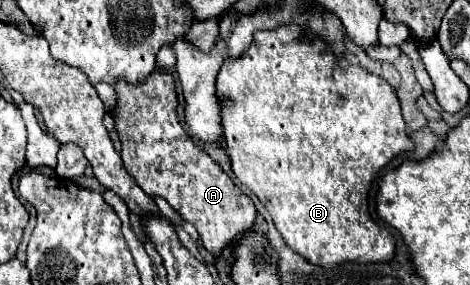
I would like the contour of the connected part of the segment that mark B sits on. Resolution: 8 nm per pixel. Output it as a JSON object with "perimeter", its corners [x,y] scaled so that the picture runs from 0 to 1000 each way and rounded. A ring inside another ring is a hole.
{"perimeter":[[[606,88],[585,109],[551,109],[551,116],[543,116],[543,137],[538,137],[534,165],[526,172],[526,186],[500,214],[483,214],[483,228],[474,228],[462,263],[462,326],[466,326],[466,340],[483,347],[479,382],[474,382],[474,481],[479,481],[479,523],[491,551],[496,600],[500,600],[504,628],[521,656],[530,656],[551,691],[551,705],[564,719],[564,733],[572,740],[572,754],[577,754],[589,811],[606,839],[606,853],[628,888],[636,888],[645,909],[653,909],[662,930],[683,930],[691,944],[704,944],[704,937],[730,930],[730,923],[832,916],[840,902],[840,846],[836,846],[836,832],[811,825],[806,789],[789,768],[789,754],[781,740],[781,698],[785,698],[785,663],[789,663],[794,621],[832,558],[879,523],[879,495],[870,488],[870,474],[862,460],[862,425],[853,411],[840,312],[815,270],[802,270],[802,263],[768,242],[764,228],[743,221],[738,207],[713,214],[709,186],[691,179],[691,158],[679,137],[670,137],[666,151],[636,151],[640,116],[645,109],[636,109],[632,88]]]}

